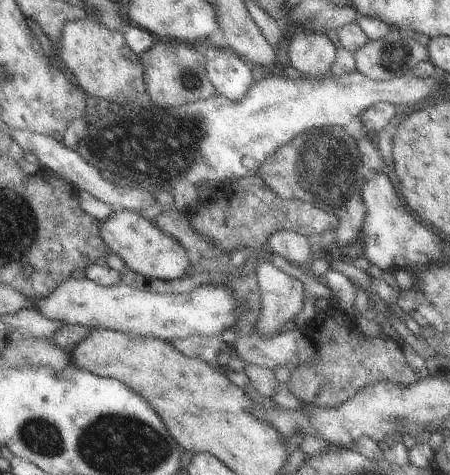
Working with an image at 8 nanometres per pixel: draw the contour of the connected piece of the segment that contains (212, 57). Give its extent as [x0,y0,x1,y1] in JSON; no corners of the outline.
[204,45,255,101]

